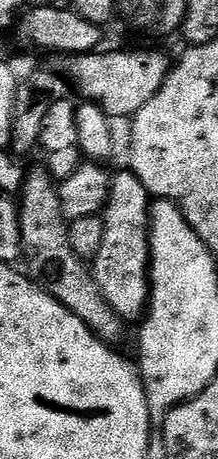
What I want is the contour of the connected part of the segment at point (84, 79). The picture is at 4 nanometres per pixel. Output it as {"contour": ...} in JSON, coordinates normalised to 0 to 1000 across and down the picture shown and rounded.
{"contour":[[[523,109],[509,118],[468,115],[436,113],[307,124],[298,129],[298,168],[335,185],[344,179],[358,185],[362,200],[394,211],[381,216],[399,224],[454,231],[491,259],[500,255],[610,259],[615,251],[642,244],[642,235],[661,235],[661,227],[679,227],[679,218],[697,218],[697,209],[716,209],[716,200],[734,200],[752,174],[780,166],[784,129],[761,129],[725,109]]]}

